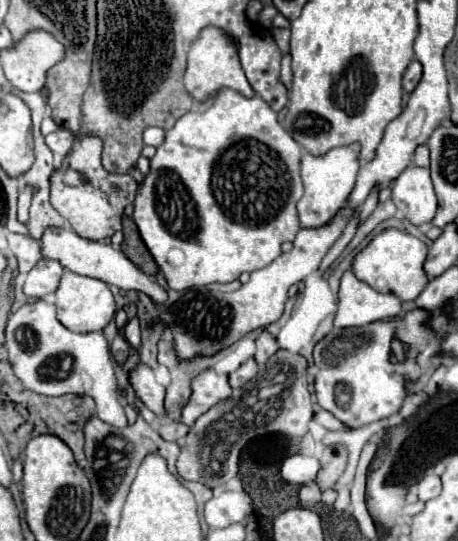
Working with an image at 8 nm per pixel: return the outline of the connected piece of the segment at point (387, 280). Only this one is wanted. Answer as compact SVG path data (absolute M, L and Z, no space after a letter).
M386 229L384 233L374 237L364 251L356 255L352 271L358 279L366 281L372 289L380 293L394 293L400 301L414 301L428 285L428 273L424 271L426 257L428 247L420 239L412 237L406 231Z

